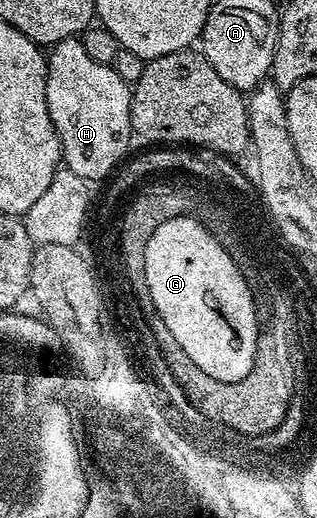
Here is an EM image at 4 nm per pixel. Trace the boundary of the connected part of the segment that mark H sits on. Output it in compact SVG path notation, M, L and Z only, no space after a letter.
M78 37L64 39L49 50L46 63L48 111L62 144L62 160L65 168L76 171L76 173L86 173L87 183L101 182L108 175L114 161L118 161L122 149L126 149L124 139L128 130L128 110L132 89L131 86L122 89L123 81L120 75L116 75L113 65L105 65L92 59L92 55L84 51Z

